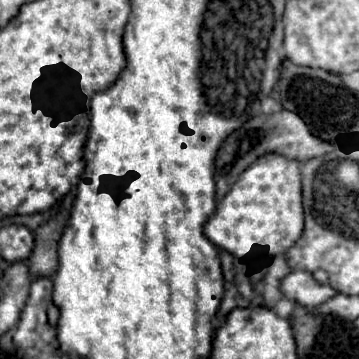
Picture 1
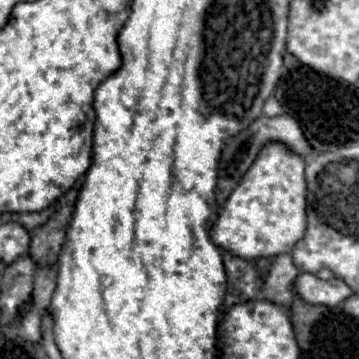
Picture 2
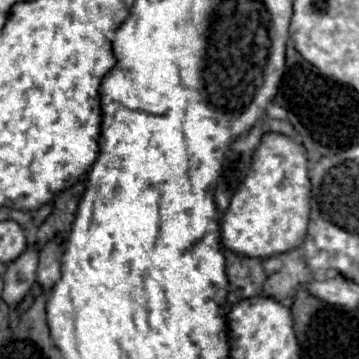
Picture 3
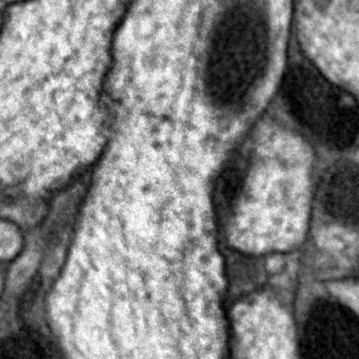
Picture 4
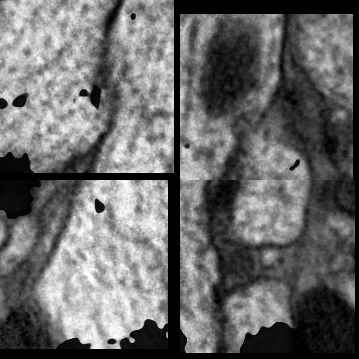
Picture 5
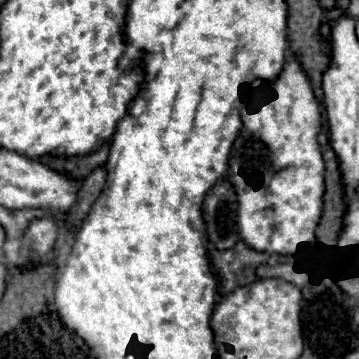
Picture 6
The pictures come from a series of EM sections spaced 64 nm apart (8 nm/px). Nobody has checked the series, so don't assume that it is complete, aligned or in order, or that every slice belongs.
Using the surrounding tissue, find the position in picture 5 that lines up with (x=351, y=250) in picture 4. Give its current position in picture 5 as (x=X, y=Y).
(x=347, y=244)

